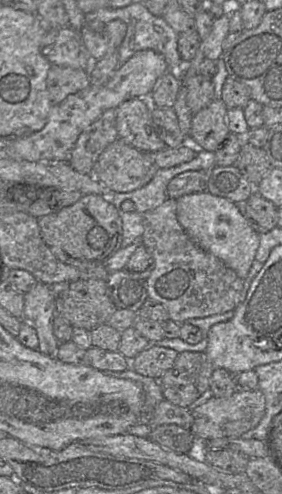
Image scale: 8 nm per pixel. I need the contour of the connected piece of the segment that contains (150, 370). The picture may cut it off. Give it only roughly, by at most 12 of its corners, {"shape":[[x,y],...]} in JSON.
{"shape":[[150,344],[130,369],[159,380],[179,353]]}

